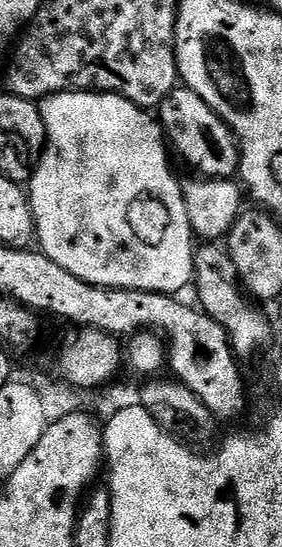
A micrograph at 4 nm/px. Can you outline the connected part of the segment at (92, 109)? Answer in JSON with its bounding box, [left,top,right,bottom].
[29,92,197,294]

